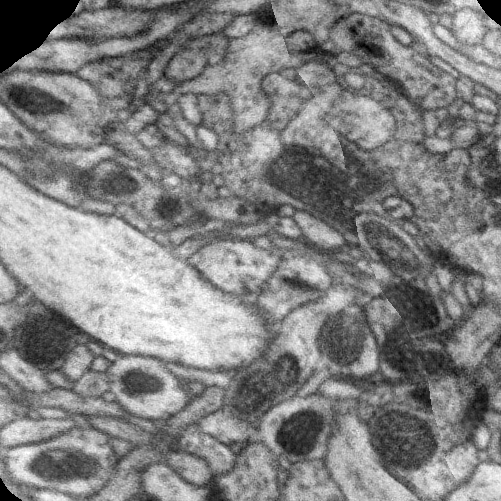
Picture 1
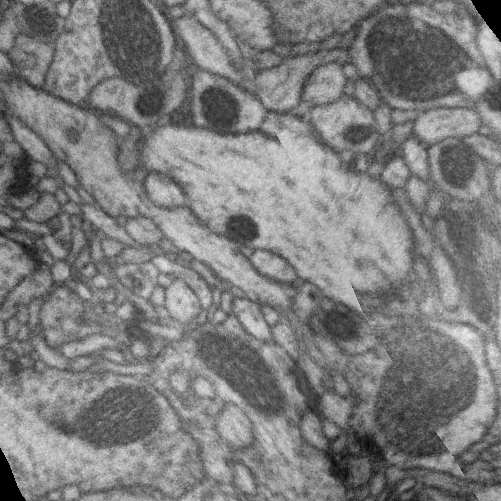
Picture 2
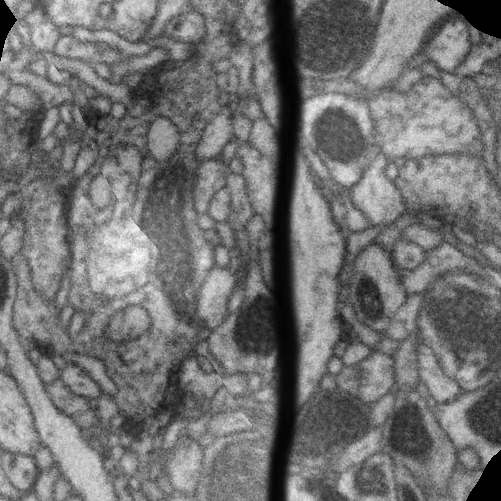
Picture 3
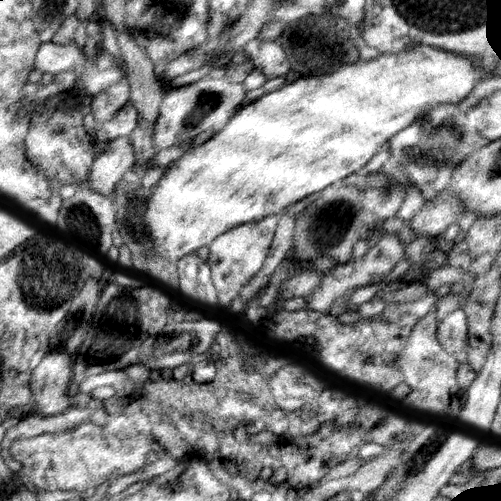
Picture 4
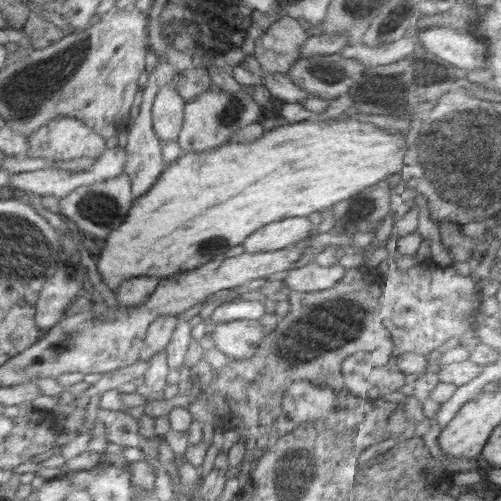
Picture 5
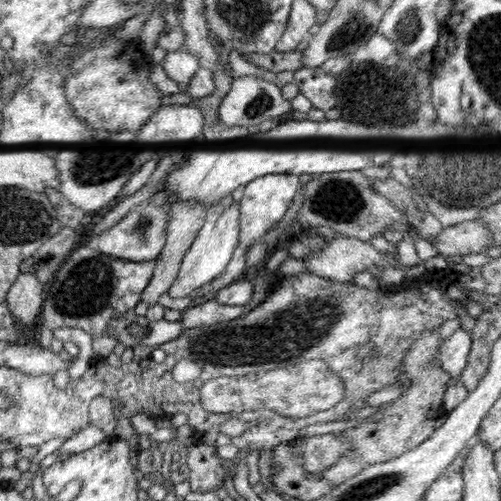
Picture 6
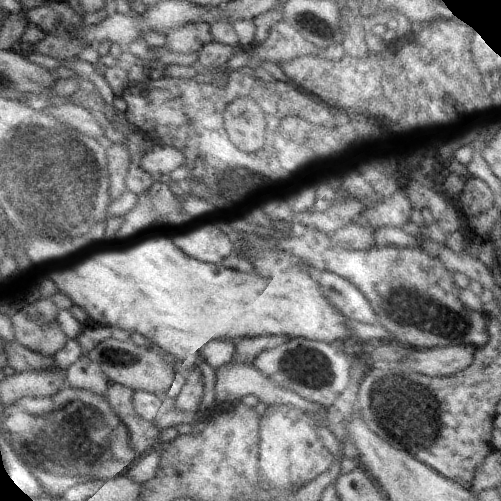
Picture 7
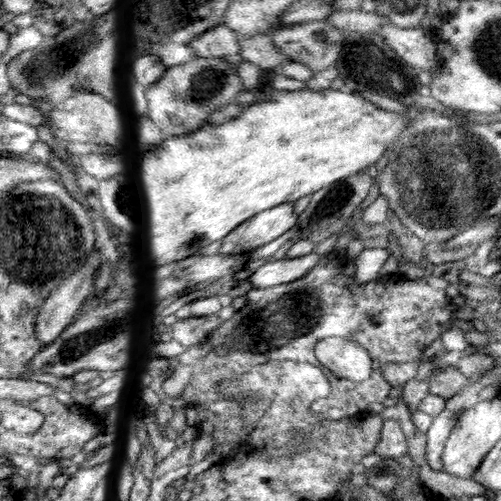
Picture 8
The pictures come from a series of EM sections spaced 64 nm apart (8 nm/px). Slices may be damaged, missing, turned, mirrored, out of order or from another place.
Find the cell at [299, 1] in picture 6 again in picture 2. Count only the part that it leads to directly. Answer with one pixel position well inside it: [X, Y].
[433, 126]

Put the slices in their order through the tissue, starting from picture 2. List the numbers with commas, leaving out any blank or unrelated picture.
2, 5, 8, 7, 3, 6, 4, 1

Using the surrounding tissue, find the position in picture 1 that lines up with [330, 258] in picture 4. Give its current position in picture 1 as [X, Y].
[188, 195]

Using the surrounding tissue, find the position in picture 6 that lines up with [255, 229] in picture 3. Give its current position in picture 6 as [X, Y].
[248, 246]

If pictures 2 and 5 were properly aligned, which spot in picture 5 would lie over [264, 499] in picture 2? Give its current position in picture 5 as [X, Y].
[426, 354]

